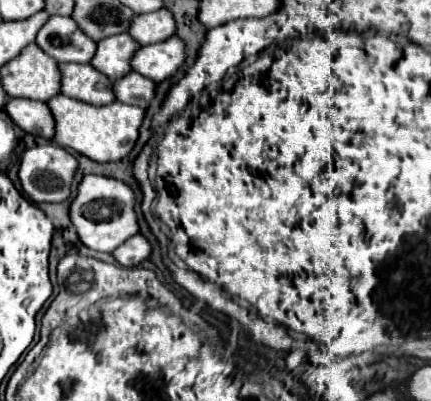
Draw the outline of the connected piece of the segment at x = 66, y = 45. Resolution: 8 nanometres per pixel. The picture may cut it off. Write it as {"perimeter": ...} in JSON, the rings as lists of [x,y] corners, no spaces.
{"perimeter":[[[49,17],[35,43],[59,63],[89,63],[95,55],[95,43],[79,31],[71,17]]]}

